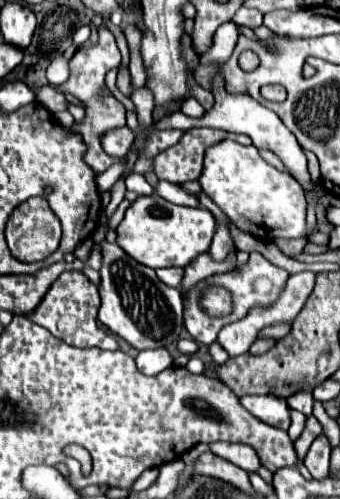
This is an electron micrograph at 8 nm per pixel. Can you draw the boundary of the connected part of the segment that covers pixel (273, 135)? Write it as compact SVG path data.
M215 74L215 80L211 82L211 94L215 96L215 104L213 108L203 116L203 118L189 118L189 116L183 116L183 112L175 112L159 122L155 122L151 126L151 130L171 130L171 128L179 128L179 130L189 130L189 128L201 128L201 126L211 126L211 128L221 128L225 132L235 132L235 134L247 134L251 140L253 140L253 146L257 146L259 150L269 150L273 152L281 162L283 166L289 170L289 174L303 186L303 190L306 190L307 195L307 226L308 233L306 238L309 239L316 231L316 213L315 204L312 201L312 196L315 193L315 186L319 181L313 181L309 176L309 170L307 170L307 158L303 154L303 148L299 146L297 138L291 134L291 130L281 122L281 118L261 106L255 98L251 98L249 94L233 94L233 92L227 92L225 88L225 80L219 75Z

